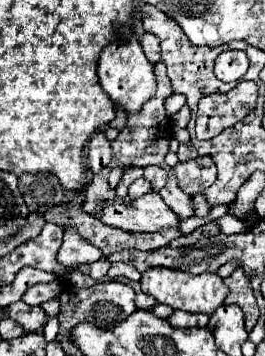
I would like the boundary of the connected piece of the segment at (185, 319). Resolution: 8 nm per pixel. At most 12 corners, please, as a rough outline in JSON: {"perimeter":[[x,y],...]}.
{"perimeter":[[173,311],[167,321],[173,327],[205,327],[209,315]]}

